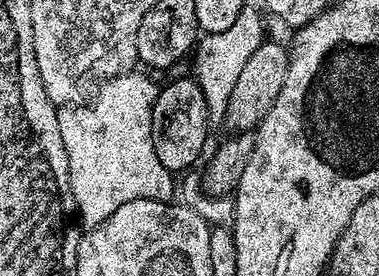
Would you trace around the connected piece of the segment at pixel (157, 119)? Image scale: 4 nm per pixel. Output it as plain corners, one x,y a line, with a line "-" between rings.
193,79
174,80
167,88
163,87
159,91
152,110
152,146
156,150
156,158
160,158
169,172
179,174
185,168
192,167
198,159
203,159
202,147
206,144
206,132
208,121
204,94

